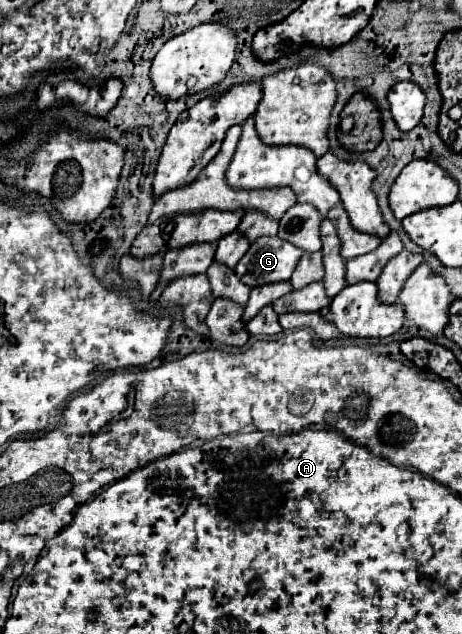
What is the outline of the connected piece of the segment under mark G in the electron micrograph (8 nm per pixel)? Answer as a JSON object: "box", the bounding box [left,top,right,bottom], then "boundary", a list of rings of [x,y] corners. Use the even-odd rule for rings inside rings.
{"box":[235,237,303,287],"boundary":[[[261,237],[235,267],[235,275],[249,287],[289,281],[303,251],[279,237]]]}

